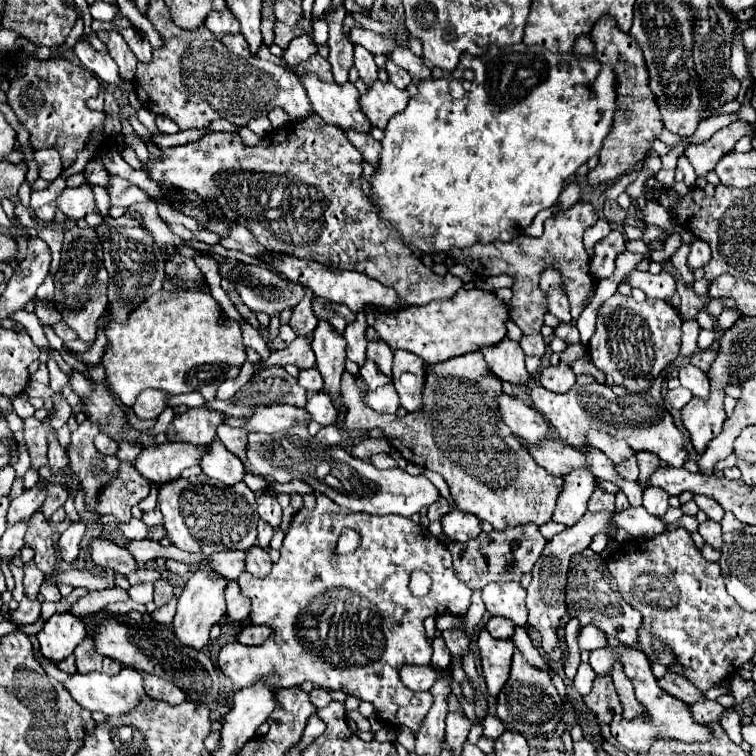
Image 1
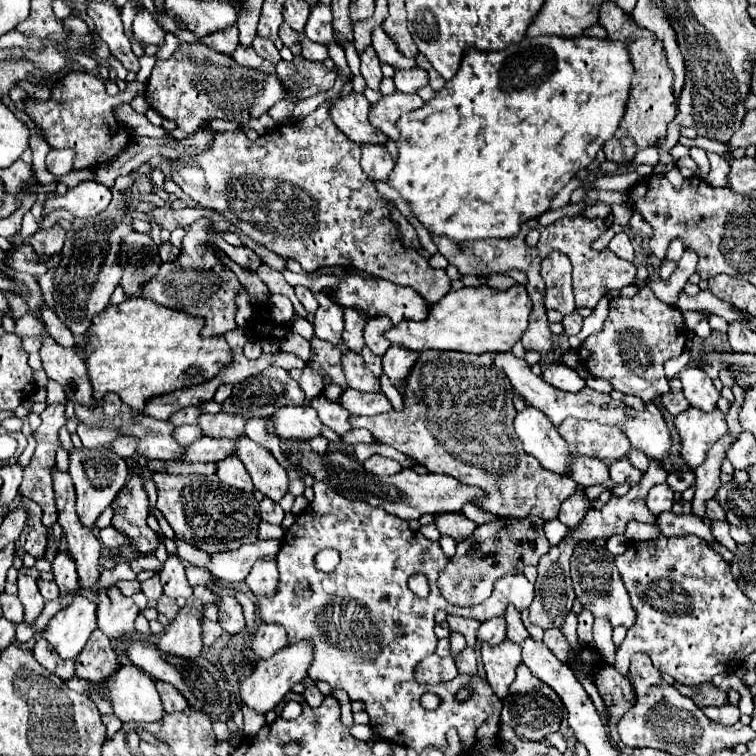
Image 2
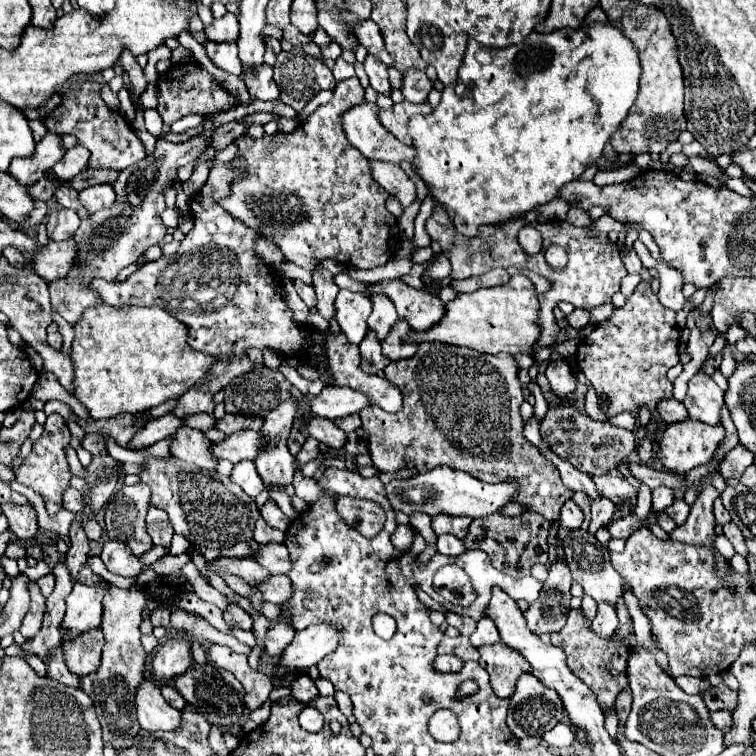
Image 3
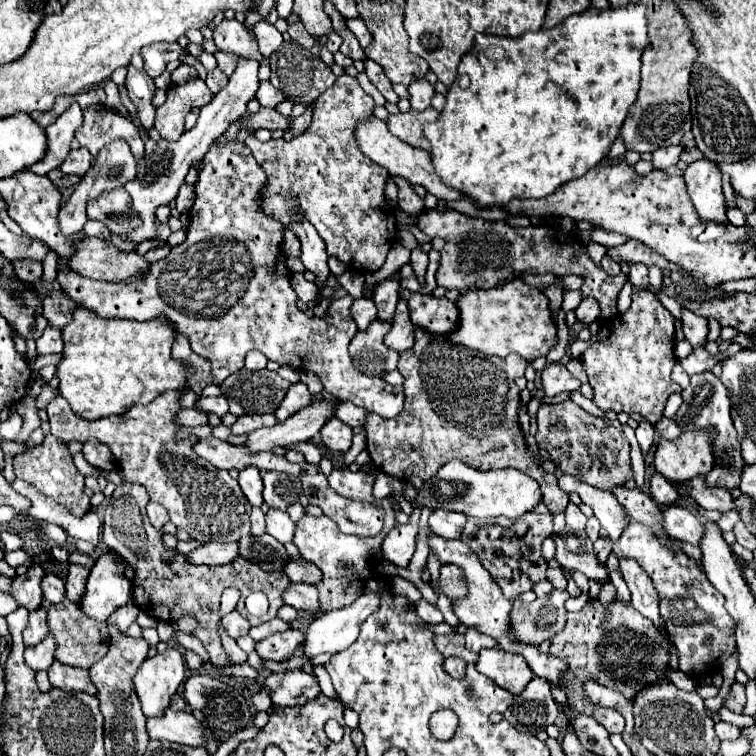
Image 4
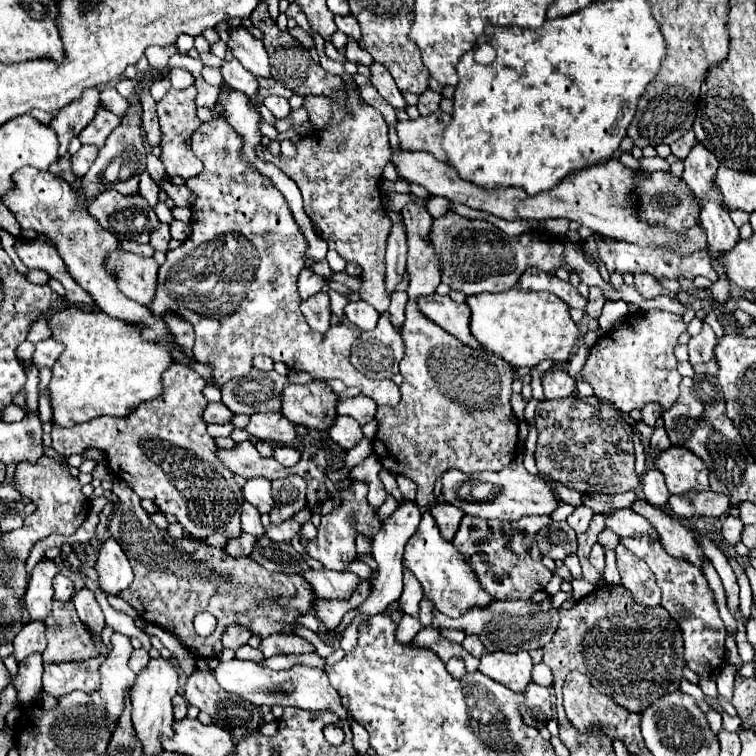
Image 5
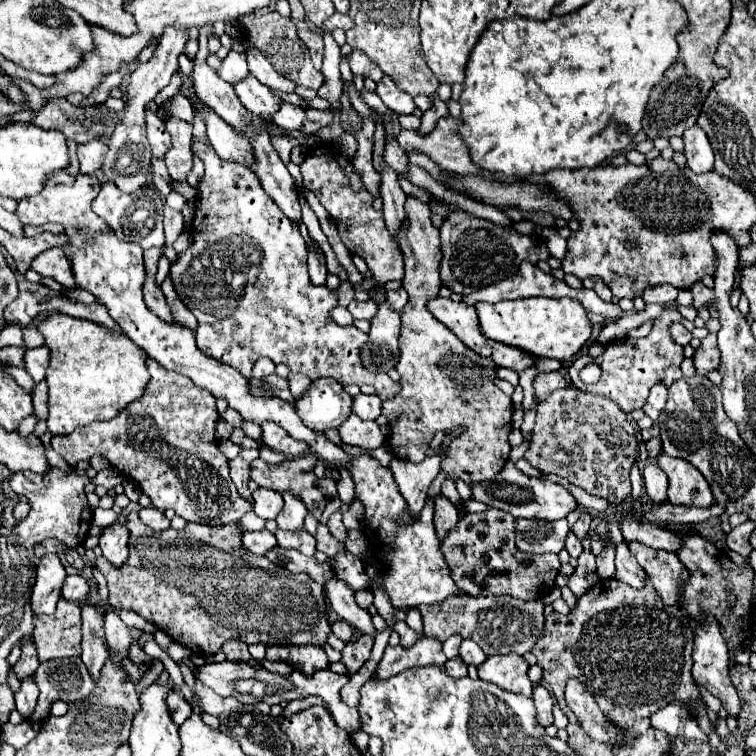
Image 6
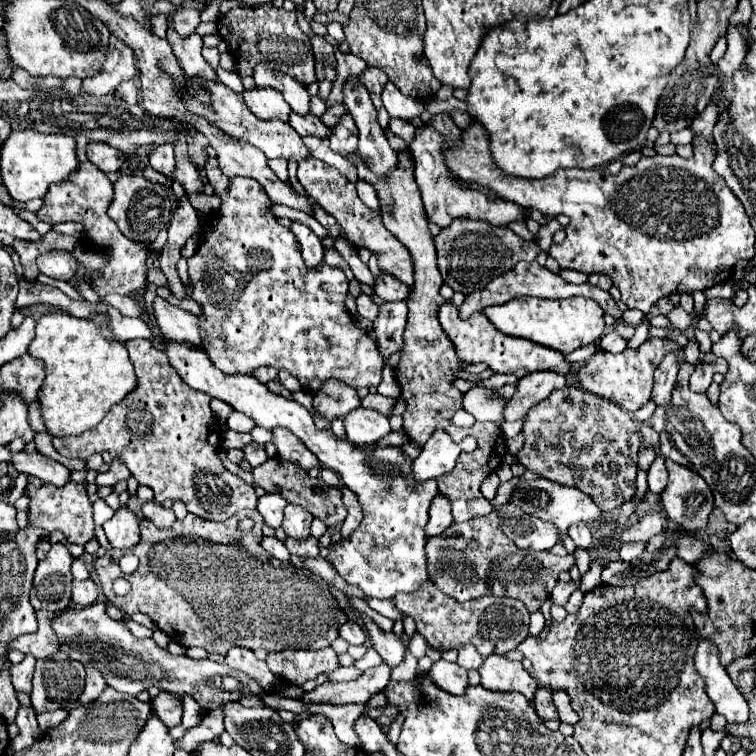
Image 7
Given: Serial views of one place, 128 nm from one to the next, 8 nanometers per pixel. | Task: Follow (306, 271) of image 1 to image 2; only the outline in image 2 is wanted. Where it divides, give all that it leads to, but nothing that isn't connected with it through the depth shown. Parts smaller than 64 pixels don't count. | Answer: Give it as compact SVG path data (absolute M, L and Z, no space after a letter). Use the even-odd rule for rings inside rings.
M342 274L342 276L338 276L338 280L340 280L340 284L338 284L338 288L332 288L332 298L344 308L358 308L358 310L366 312L368 316L376 316L376 314L390 316L394 326L404 320L420 322L428 314L428 302L412 288L398 286L398 284L394 284L390 280L382 280L382 278L366 280L362 276L352 276L352 274Z

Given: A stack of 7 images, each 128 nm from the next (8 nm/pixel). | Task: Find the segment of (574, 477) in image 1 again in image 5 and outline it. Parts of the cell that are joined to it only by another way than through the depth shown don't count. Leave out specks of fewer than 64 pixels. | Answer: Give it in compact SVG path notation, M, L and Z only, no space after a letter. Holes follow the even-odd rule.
M578 506L578 508L568 516L566 522L576 530L576 534L582 534L582 532L588 530L588 524L590 524L592 516L594 516L594 512L592 512L590 508L586 508L586 506Z

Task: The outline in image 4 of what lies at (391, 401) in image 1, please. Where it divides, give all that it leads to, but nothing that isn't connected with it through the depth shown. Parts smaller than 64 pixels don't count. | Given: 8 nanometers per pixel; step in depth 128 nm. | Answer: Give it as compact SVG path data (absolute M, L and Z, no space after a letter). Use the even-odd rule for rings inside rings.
M316 400L300 412L292 414L288 420L278 422L272 428L260 428L248 434L248 448L252 452L272 450L274 446L286 446L290 442L312 440L324 422L334 414L334 406L326 400Z

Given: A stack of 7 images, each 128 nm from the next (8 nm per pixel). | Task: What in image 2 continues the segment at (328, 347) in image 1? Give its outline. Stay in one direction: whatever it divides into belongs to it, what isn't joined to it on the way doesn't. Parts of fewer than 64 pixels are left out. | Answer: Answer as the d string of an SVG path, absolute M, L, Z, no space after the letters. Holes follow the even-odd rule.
M320 290L316 294L316 300L320 304L320 308L314 314L314 334L322 340L332 342L334 346L340 342L342 338L342 330L344 330L344 308L340 308L340 304L336 304L336 300L332 300L330 290Z

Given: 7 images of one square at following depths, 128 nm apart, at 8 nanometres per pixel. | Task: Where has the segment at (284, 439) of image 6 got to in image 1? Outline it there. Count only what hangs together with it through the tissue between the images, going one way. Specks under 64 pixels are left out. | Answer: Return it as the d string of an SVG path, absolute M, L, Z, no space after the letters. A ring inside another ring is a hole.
M192 408L174 418L168 428L168 436L174 442L190 444L210 444L216 440L216 428L224 424L224 414L208 408Z

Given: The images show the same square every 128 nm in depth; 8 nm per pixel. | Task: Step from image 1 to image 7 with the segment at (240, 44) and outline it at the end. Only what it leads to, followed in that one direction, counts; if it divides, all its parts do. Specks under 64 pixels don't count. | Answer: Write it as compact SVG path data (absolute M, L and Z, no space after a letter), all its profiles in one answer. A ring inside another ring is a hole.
M290 114L288 124L300 134L300 136L316 136L316 138L330 138L330 128L320 122L320 118L316 118L314 114L310 116L298 116L298 114Z

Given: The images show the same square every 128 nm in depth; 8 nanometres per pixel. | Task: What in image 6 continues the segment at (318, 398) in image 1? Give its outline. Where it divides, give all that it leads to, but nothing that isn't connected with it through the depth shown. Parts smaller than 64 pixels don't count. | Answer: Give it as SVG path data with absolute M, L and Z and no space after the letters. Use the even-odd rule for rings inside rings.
M358 394L352 404L352 412L358 414L362 420L376 420L382 414L382 400L378 396Z

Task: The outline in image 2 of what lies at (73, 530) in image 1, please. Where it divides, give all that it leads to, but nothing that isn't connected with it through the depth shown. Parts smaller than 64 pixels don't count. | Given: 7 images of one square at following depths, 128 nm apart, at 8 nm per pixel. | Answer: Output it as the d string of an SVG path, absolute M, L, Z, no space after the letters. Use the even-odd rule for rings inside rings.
M58 552L56 554L56 558L52 562L52 574L54 574L54 582L60 588L60 598L72 596L72 592L80 590L76 564L74 564L74 560L66 552Z

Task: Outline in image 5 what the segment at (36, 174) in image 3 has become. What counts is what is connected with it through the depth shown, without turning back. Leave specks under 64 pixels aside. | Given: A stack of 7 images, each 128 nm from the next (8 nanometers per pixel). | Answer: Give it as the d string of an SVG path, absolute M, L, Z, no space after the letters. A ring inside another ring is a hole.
M80 98L78 102L72 102L64 106L50 122L50 128L56 132L60 140L60 156L66 154L72 136L78 136L78 132L92 120L96 110L100 108L100 98Z

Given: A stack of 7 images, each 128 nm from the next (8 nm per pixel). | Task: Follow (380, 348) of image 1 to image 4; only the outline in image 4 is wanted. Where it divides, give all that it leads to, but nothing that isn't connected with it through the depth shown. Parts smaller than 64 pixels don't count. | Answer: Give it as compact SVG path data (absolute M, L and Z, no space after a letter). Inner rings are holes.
M382 280L374 290L374 304L378 308L378 320L392 322L396 300L398 300L400 282L398 280Z

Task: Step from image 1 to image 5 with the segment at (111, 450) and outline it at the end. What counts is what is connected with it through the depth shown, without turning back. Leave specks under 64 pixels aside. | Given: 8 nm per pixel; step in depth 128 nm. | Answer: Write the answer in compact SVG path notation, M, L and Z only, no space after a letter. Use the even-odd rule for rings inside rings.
M210 402L204 410L204 420L206 422L216 422L216 424L228 424L232 422L234 418L234 412L228 412L228 408L224 408L224 404L216 404L216 402Z

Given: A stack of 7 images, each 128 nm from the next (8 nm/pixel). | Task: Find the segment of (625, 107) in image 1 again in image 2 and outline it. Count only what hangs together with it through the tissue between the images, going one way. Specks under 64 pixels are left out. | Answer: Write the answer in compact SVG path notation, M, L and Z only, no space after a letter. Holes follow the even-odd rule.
M604 2L600 8L600 24L608 30L608 38L620 40L622 44L626 44L626 48L632 54L632 66L636 70L624 118L620 120L620 128L614 132L614 136L604 144L604 154L612 162L632 162L634 152L644 150L648 146L658 146L664 142L668 124L678 114L678 100L672 88L674 76L672 76L672 70L668 68L666 52L658 36L652 36L652 32L648 32L646 28L640 28L632 20L632 16L626 14L620 6L612 2Z

